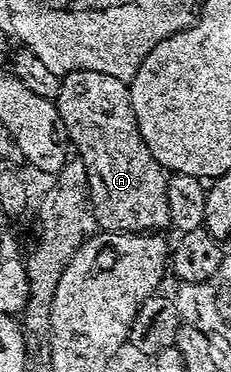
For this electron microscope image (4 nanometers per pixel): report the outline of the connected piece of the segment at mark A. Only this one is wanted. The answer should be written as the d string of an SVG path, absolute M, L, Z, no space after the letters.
M80 69L79 71L70 71L68 74L61 76L62 88L57 97L58 112L64 121L64 125L70 134L70 141L73 150L76 152L77 158L84 161L86 172L88 173L88 203L92 208L92 219L99 224L97 225L104 231L149 231L151 233L161 232L163 229L171 226L168 193L166 192L166 183L168 180L167 172L156 161L156 157L152 157L152 149L148 149L148 145L144 141L144 137L138 128L136 121L136 113L130 104L130 89L127 83L120 81L116 77L108 77L108 73L96 73L92 69Z

